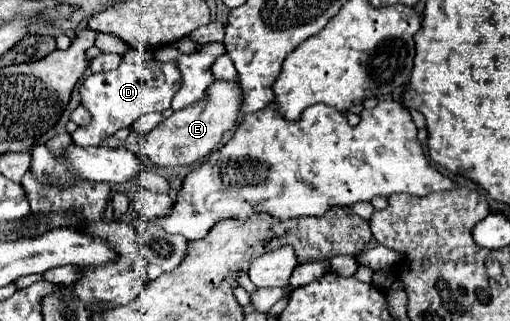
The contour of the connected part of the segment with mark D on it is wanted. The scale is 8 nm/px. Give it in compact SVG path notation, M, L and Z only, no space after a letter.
M128 49L122 57L122 63L112 71L92 73L80 87L80 101L90 111L92 121L84 127L78 127L72 133L74 143L84 145L102 145L102 141L114 135L122 127L132 127L132 123L144 113L158 111L170 107L172 97L182 85L182 75L176 63L162 63L154 59L152 51Z

